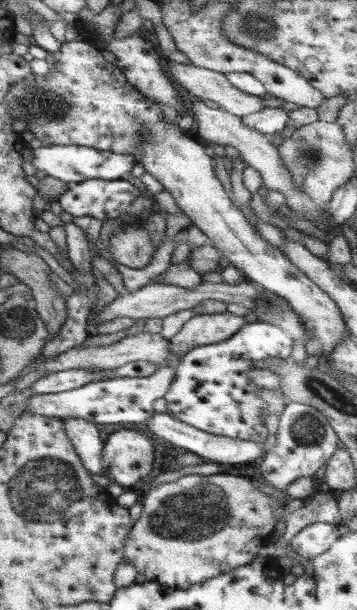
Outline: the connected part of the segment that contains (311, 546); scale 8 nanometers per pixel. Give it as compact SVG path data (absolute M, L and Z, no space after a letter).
M312 522L289 540L288 549L295 551L301 558L312 559L325 552L339 536L337 525Z

